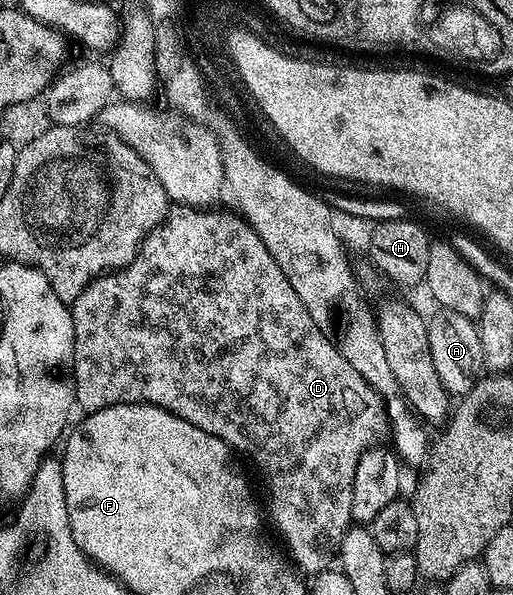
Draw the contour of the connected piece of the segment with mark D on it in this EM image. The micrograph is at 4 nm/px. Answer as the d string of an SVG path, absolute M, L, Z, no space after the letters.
M177 206L170 209L166 219L157 226L145 238L141 244L140 250L137 251L136 257L128 266L114 270L102 277L94 279L90 282L89 287L82 292L71 304L73 311L73 323L75 324L75 344L73 345L73 397L78 407L82 406L82 411L92 412L102 410L108 406L115 404L135 404L136 402L145 402L149 406L161 406L167 412L171 412L175 416L179 416L183 420L187 420L187 424L195 424L195 428L203 428L203 432L211 432L211 436L219 436L219 440L223 440L228 444L230 450L238 455L246 454L255 465L261 469L261 478L265 481L265 490L269 493L269 514L267 510L267 518L273 521L273 526L277 529L279 537L285 541L285 546L289 549L288 557L291 559L292 565L296 567L302 575L316 576L322 574L324 570L330 569L334 565L335 559L340 552L340 545L343 544L344 534L347 533L354 521L352 516L352 484L355 483L356 465L359 464L360 457L374 444L380 443L381 437L389 434L389 417L385 414L385 404L381 401L376 392L374 392L367 380L363 380L363 376L359 376L359 372L355 372L355 368L351 368L351 364L347 364L347 360L343 360L343 356L335 348L335 344L326 334L322 332L315 324L315 320L311 320L311 316L307 312L307 308L303 304L303 300L299 300L299 296L295 292L295 288L291 288L291 284L287 280L287 276L283 272L283 268L279 268L279 264L275 260L275 256L271 256L271 252L263 244L263 240L256 234L252 227L242 217L234 214L215 214L215 210L211 208L194 208L191 206Z

